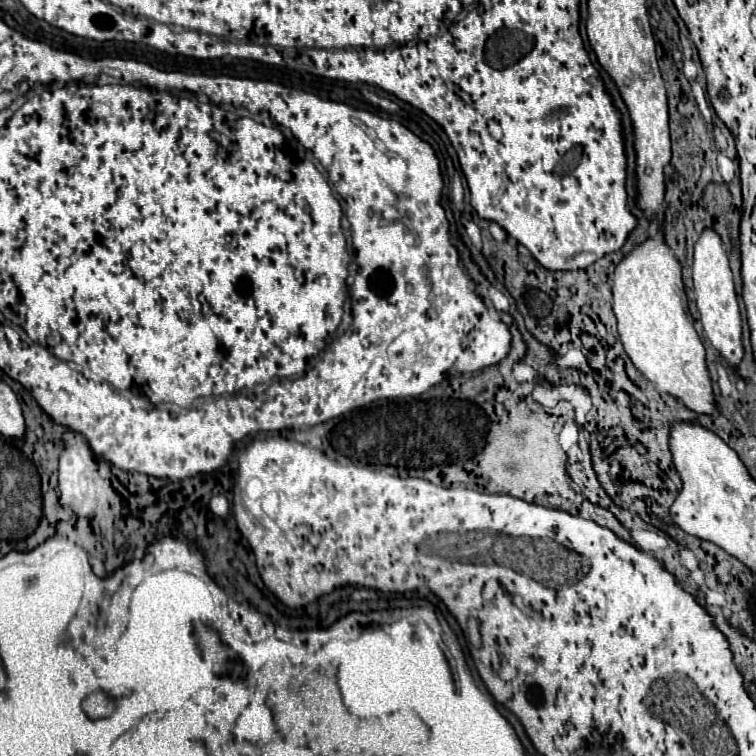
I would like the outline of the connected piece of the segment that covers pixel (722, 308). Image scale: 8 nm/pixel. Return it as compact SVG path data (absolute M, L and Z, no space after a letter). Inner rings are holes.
M704 229L700 239L694 247L694 293L696 293L696 305L700 311L700 319L704 325L704 333L714 345L714 349L728 361L732 369L738 369L738 365L744 359L744 347L742 347L742 317L740 307L732 283L732 271L728 265L728 255L722 249L720 237L712 229Z

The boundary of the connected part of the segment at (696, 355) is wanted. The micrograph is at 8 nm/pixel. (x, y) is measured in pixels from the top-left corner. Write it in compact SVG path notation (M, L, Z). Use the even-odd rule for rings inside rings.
M654 231L648 241L638 245L620 261L614 271L612 293L618 335L634 367L652 381L660 393L670 393L686 409L698 415L718 415L720 409L716 405L712 377L706 367L706 351L688 311L682 269L664 243L662 231Z

